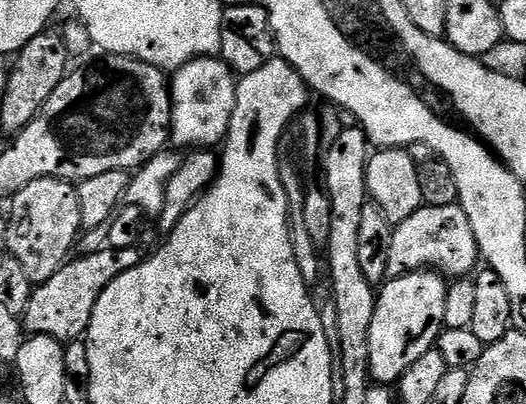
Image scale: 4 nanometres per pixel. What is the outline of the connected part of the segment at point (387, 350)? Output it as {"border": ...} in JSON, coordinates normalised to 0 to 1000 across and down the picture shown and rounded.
{"border":[[[819,668],[781,673],[740,691],[721,715],[711,767],[711,800],[703,804],[702,933],[717,953],[745,955],[764,926],[802,886],[819,861],[831,859],[844,819],[848,728],[852,703],[838,676]]]}

